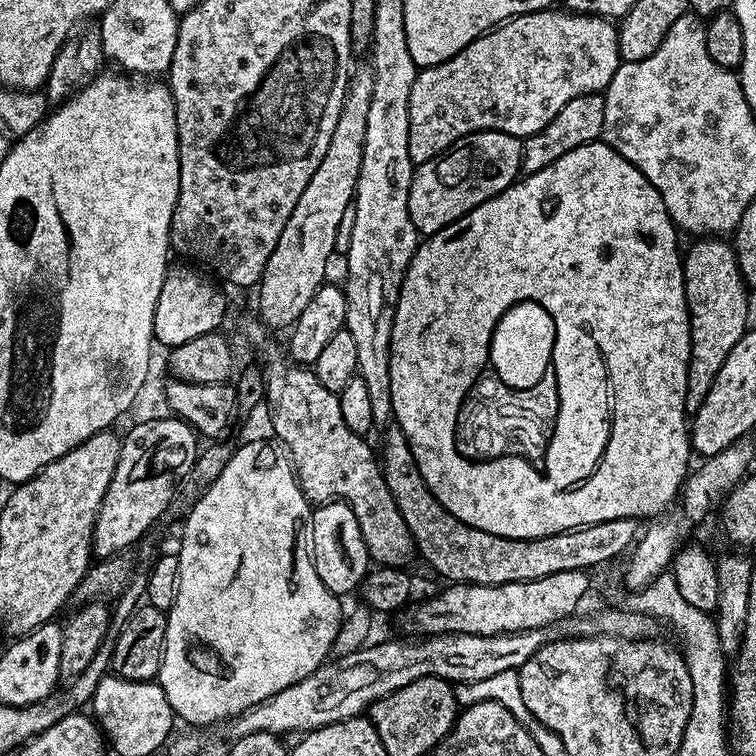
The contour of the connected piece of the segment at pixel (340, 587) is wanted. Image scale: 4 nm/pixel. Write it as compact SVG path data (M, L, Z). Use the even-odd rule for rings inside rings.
M330 500L311 509L310 555L314 570L318 570L318 578L322 578L322 586L338 597L347 597L347 592L355 593L368 575L370 557L362 538L362 526L358 526L354 510L350 510L350 506L343 500Z

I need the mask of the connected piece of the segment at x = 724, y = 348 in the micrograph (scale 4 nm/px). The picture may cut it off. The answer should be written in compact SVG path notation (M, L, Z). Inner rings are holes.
M700 238L682 256L684 266L684 289L688 303L688 321L692 331L690 342L690 362L686 378L685 413L694 414L706 402L722 362L734 350L734 342L749 331L748 295L749 289L738 270L736 255L731 243L724 238Z

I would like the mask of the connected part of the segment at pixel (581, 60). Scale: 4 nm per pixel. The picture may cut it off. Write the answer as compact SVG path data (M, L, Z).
M545 10L542 12L527 12L525 16L514 16L510 20L495 27L490 32L484 33L474 42L470 42L458 54L454 54L446 62L436 64L432 68L421 68L414 78L414 90L410 90L410 158L413 165L419 166L430 158L434 158L439 152L445 152L454 141L468 136L472 132L505 132L511 136L533 136L540 132L570 102L570 98L578 98L582 94L591 92L603 93L608 83L614 78L614 74L621 66L620 58L620 33L617 25L602 16L588 16L585 12L570 12L567 10Z

